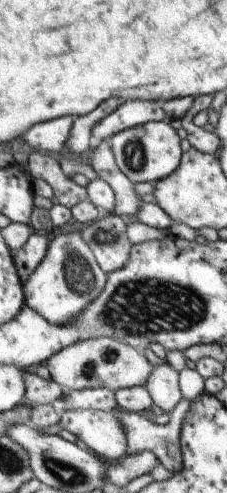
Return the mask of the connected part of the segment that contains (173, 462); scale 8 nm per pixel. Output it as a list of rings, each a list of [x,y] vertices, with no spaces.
[[[182,398],[178,407],[170,415],[169,423],[166,425],[156,424],[138,412],[131,412],[118,409],[115,414],[119,417],[120,423],[124,426],[126,437],[128,438],[127,455],[139,454],[142,451],[154,452],[159,459],[159,463],[168,471],[178,474],[184,469],[183,451],[181,448],[181,429],[186,414],[190,411],[193,402]]]

